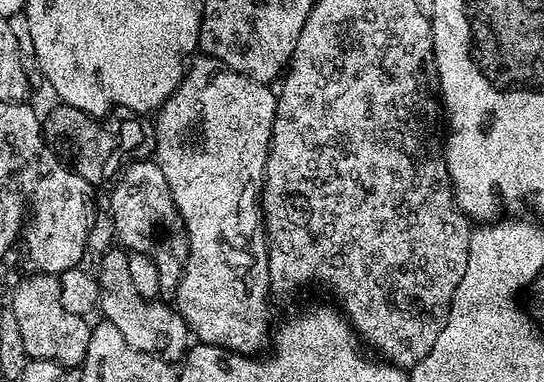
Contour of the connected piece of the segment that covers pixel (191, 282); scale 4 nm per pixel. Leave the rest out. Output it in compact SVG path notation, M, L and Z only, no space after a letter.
M200 54L187 65L174 94L154 116L154 159L166 178L172 205L184 223L184 234L188 238L188 261L174 289L174 307L188 323L189 333L199 343L228 348L243 356L263 353L270 344L268 238L264 230L264 214L256 210L252 220L240 220L248 187L251 184L256 190L264 187L264 171L276 117L277 93L270 89L268 84L260 84L230 70L213 56Z

